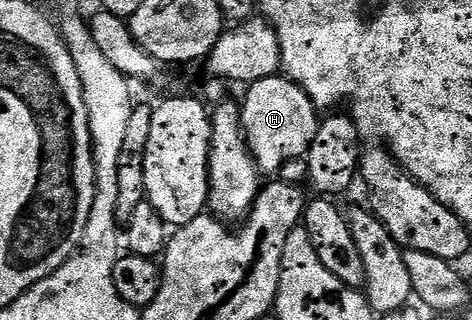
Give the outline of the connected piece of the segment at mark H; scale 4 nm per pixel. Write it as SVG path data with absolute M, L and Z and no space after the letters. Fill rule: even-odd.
M284 75L259 79L248 86L244 93L245 101L240 102L240 107L246 146L256 159L257 168L262 174L280 174L284 165L300 161L308 154L317 134L319 110L307 91L303 91L303 87Z

